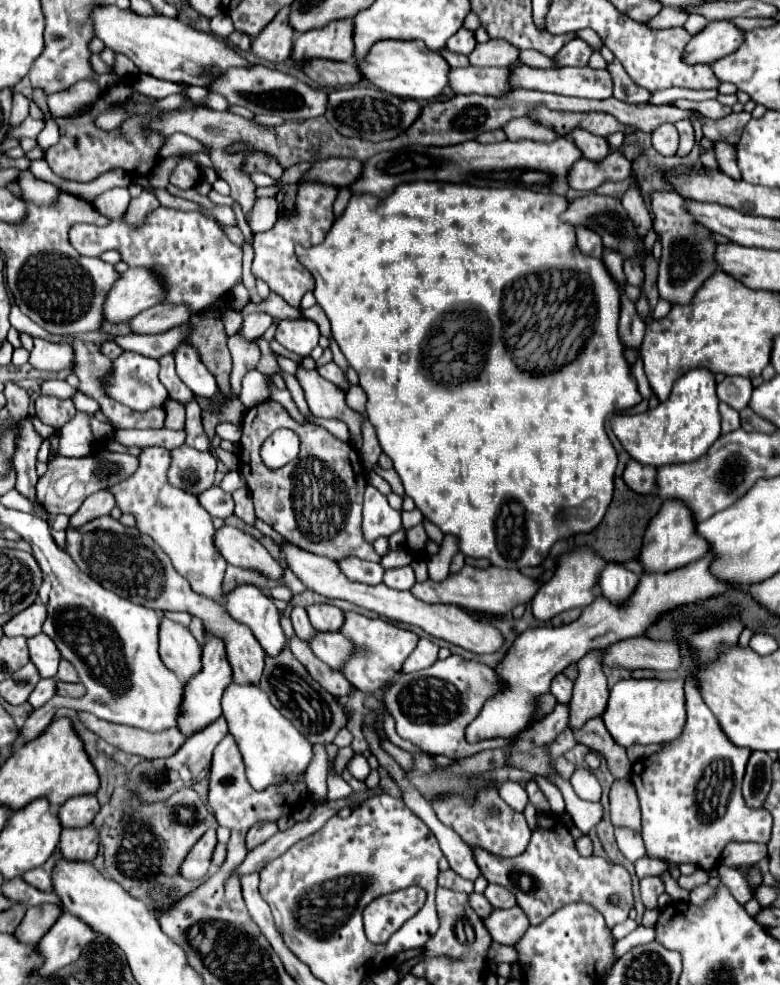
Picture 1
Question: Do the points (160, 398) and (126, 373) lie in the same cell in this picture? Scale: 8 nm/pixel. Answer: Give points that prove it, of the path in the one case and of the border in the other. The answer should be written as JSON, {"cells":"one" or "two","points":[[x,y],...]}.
{"cells":"one","points":[[155,397]]}

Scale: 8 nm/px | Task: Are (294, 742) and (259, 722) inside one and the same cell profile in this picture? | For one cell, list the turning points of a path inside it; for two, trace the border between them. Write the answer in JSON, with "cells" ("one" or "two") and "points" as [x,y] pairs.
{"cells":"one","points":[[287,742],[270,723]]}

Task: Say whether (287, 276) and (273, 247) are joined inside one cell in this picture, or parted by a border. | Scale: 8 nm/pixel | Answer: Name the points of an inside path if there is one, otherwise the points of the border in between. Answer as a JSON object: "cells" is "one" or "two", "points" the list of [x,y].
{"cells":"one","points":[[277,265]]}

